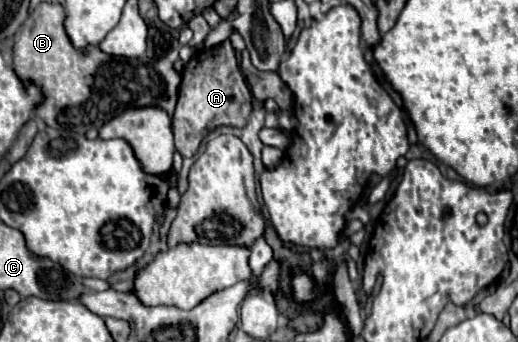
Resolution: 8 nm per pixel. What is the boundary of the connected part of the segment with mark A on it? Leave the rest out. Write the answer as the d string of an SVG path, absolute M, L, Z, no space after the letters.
M226 39L218 47L202 49L194 53L192 59L184 65L180 95L178 95L174 115L172 115L174 141L180 155L194 157L202 139L220 125L244 127L252 111L250 99L252 99L252 93L246 85L246 79L242 75L242 69L240 69L240 63L236 59L236 51L230 39Z

